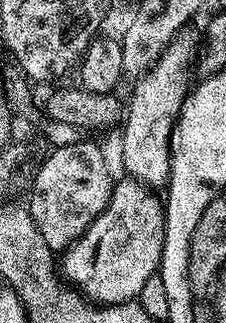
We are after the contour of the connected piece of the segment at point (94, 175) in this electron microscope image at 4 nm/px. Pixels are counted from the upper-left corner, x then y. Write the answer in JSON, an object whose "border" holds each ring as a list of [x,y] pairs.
{"border":[[[68,142],[60,146],[40,166],[36,179],[32,182],[32,195],[26,199],[26,205],[32,222],[38,228],[42,240],[53,252],[63,252],[84,234],[88,225],[104,210],[112,195],[114,177],[108,171],[108,162],[104,154],[92,142]]]}

